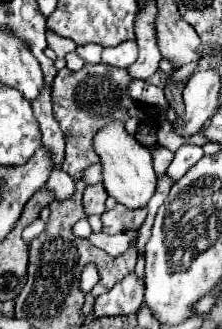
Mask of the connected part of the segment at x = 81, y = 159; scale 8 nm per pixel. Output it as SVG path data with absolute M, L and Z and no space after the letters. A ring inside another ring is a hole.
M105 63L85 65L79 71L61 69L55 75L53 85L51 85L53 115L65 133L65 161L63 161L61 169L65 173L69 173L73 179L83 177L83 173L89 165L99 163L99 155L95 155L95 149L91 147L91 139L109 121L121 119L121 123L125 123L127 119L135 117L139 121L139 125L147 125L147 127L153 125L147 111L141 109L141 105L137 107L137 103L131 99L131 95L129 95L131 81L133 79L127 69L109 67Z

